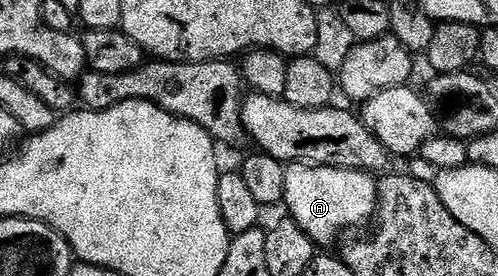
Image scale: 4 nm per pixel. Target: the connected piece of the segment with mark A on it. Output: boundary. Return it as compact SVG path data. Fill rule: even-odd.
M313 163L286 165L286 199L284 209L313 239L315 246L330 245L339 240L341 229L362 225L373 218L378 208L378 181L364 171L341 169Z

